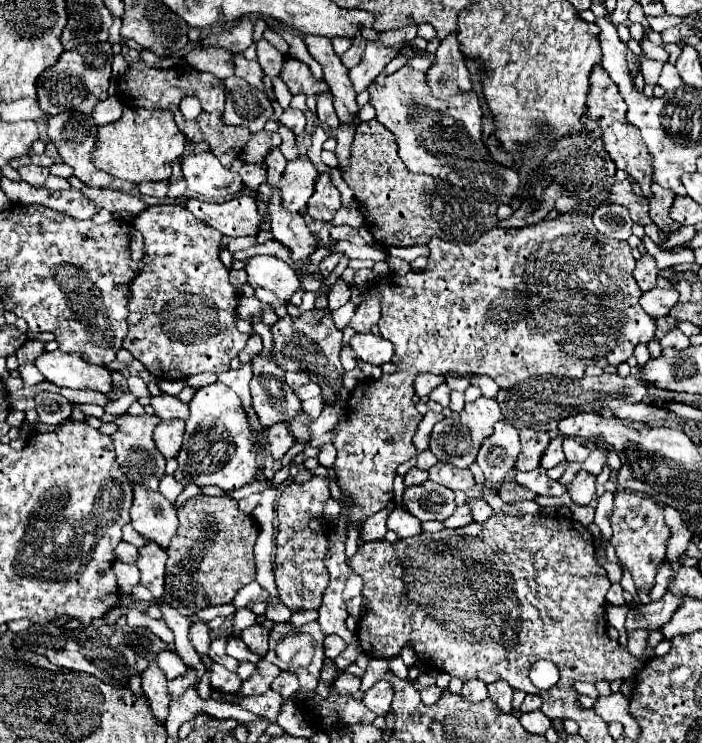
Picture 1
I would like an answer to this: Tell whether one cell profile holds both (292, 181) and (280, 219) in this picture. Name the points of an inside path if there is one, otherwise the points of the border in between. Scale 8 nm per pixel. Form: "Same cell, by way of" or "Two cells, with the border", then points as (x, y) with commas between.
Two cells, with the border (278, 188), (280, 189), (280, 196), (283, 207), (287, 209), (288, 212), (305, 213)

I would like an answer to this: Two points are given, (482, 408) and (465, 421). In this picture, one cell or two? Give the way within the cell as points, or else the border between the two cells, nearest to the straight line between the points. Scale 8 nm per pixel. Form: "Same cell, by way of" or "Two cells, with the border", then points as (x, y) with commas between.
Same cell, by way of (484, 417)

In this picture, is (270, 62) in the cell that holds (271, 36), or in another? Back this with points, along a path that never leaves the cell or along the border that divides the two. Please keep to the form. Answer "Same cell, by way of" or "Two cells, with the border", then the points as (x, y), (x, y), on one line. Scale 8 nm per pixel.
Two cells, with the border (263, 38), (269, 41), (269, 43), (271, 43), (271, 45), (273, 45), (275, 49), (282, 51), (287, 57)

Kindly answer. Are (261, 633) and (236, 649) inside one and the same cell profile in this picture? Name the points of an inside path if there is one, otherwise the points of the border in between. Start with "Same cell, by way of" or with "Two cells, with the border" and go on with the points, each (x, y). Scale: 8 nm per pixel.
Two cells, with the border (239, 636), (242, 639), (242, 642), (246, 645), (246, 650), (250, 650), (250, 652), (253, 652), (256, 655), (260, 655), (262, 658)

